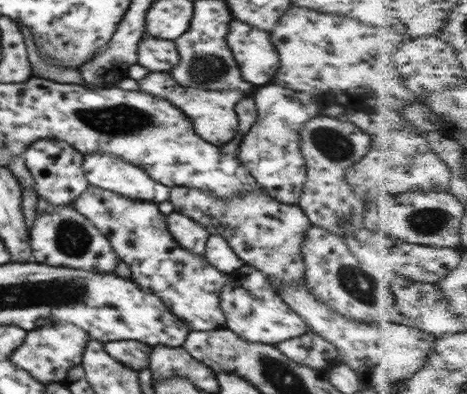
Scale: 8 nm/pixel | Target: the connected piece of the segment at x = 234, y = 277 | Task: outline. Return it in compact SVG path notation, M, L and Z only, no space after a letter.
M243 265L228 273L228 282L220 290L221 310L225 313L227 329L251 343L277 346L281 342L303 336L307 324L279 296L264 273Z

